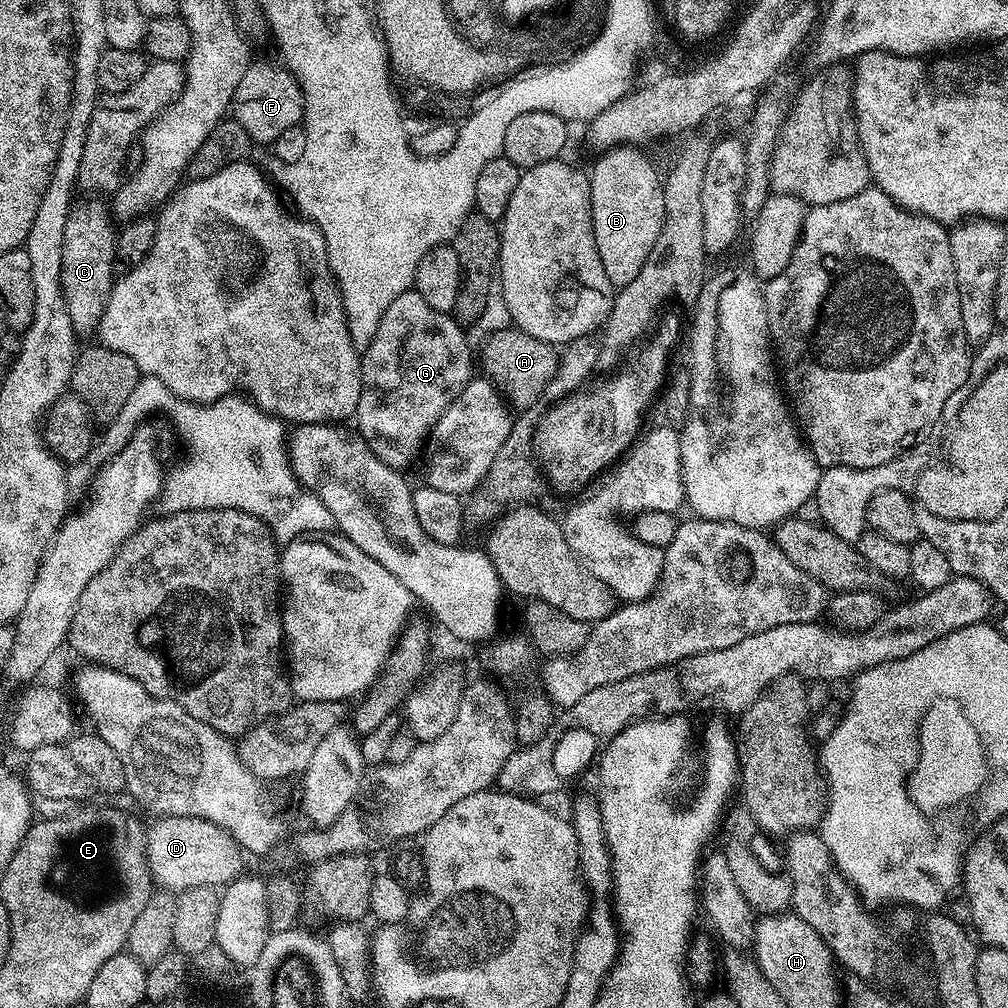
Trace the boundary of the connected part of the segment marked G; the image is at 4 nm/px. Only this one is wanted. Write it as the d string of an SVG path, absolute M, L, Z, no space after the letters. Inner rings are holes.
M415 290L398 294L398 298L386 306L386 314L382 314L370 346L363 349L360 357L361 389L354 417L355 431L360 433L374 455L386 462L386 466L405 470L419 456L421 459L432 427L473 379L472 348L463 331L465 329L449 313L434 310L434 306Z

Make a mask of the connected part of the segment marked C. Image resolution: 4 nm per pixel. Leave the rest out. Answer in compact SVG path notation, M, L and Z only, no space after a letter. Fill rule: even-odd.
M88 198L85 204L73 203L66 218L66 227L62 233L62 272L60 286L62 298L66 304L66 314L70 316L72 329L77 334L95 333L100 319L106 310L106 302L112 293L114 275L112 268L116 264L116 234L109 211L96 201Z

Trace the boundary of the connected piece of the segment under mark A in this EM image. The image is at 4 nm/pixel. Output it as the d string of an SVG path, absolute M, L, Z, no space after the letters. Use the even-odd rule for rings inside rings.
M515 326L500 328L484 344L484 368L487 379L502 390L507 403L516 410L528 410L532 403L547 393L548 384L554 378L558 352L551 344L534 338Z

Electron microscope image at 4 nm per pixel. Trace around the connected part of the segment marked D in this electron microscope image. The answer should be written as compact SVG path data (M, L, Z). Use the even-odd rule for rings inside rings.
M161 816L146 832L144 854L148 859L148 873L161 889L172 894L190 890L194 886L227 886L241 875L245 857L236 839L222 826L202 818Z

